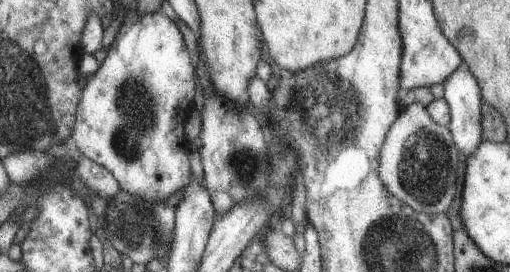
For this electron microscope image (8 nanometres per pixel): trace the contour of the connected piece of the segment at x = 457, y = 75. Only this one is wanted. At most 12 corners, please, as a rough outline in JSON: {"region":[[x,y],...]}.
{"region":[[472,73],[442,82],[453,143],[468,158],[481,140],[482,101]]}

